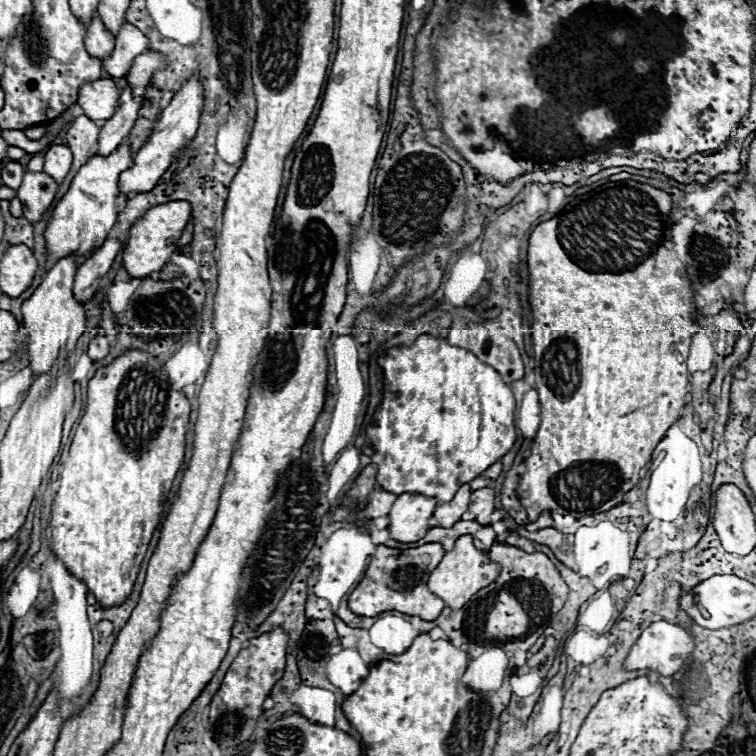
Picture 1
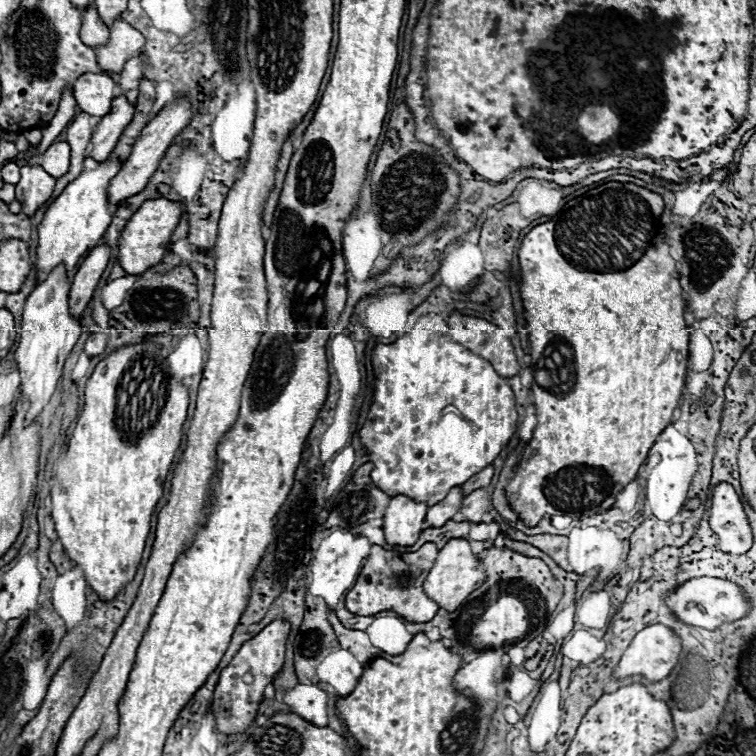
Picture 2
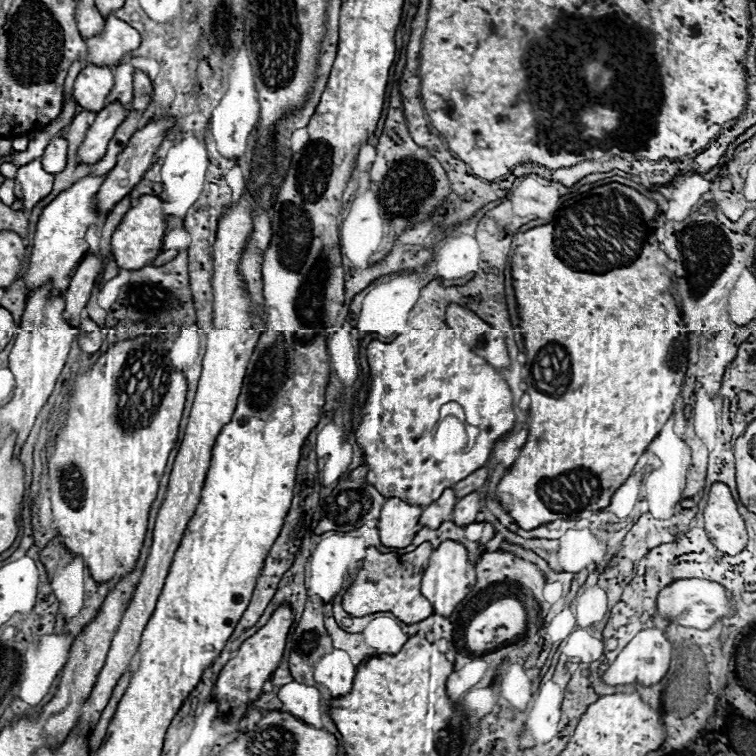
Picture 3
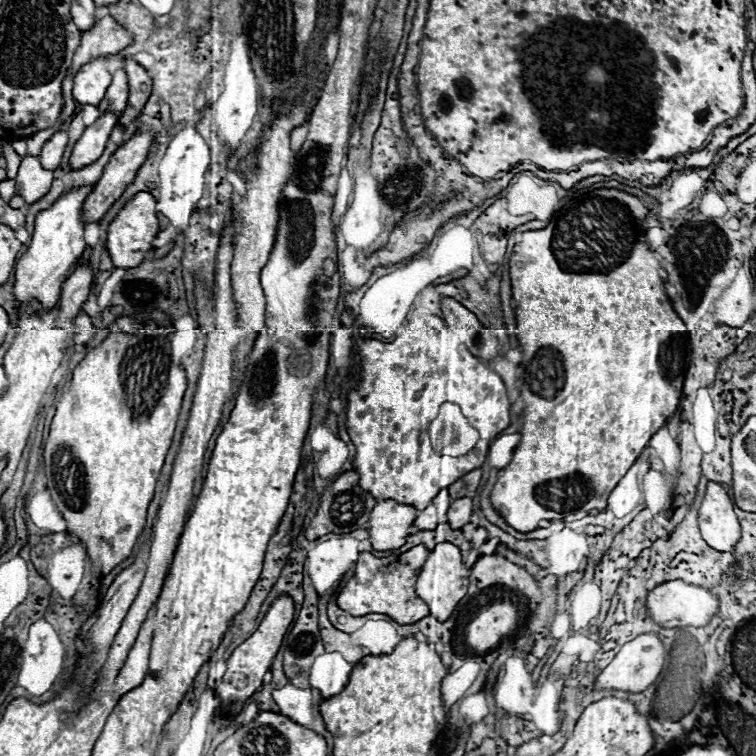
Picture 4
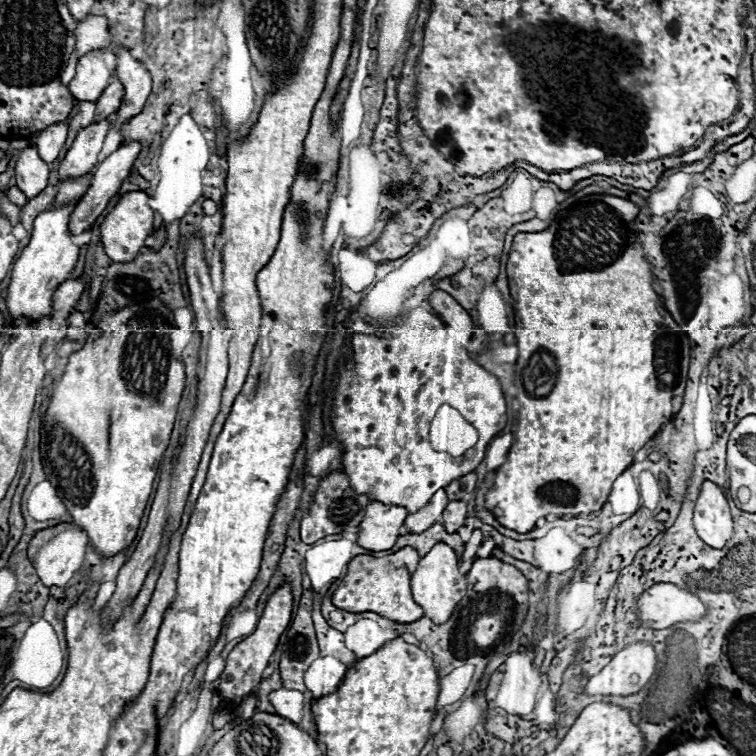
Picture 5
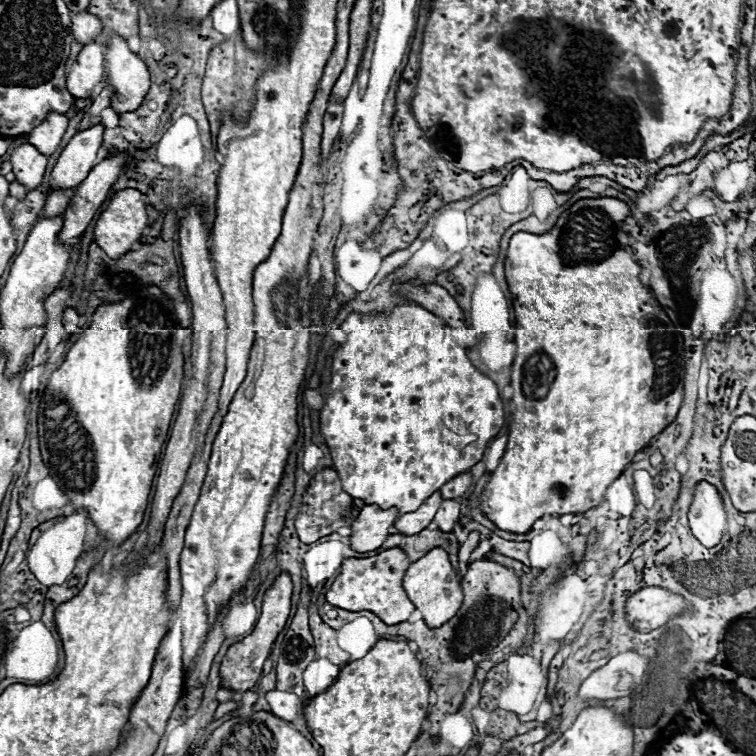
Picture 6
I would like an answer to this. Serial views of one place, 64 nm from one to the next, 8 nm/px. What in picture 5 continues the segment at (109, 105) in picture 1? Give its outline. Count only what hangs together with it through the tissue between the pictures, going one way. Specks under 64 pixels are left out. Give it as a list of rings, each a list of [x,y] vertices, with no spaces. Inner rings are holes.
[[[92,50],[80,56],[76,66],[76,76],[70,82],[70,92],[76,100],[96,102],[98,96],[104,92],[110,80],[110,70],[104,64],[104,52]]]

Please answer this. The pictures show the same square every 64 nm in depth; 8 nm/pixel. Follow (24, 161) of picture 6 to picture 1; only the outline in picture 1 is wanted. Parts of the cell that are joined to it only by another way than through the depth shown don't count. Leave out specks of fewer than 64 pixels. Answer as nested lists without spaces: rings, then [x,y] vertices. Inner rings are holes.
[[[24,172],[24,180],[16,190],[16,196],[22,200],[22,212],[30,222],[38,222],[42,214],[52,206],[56,188],[58,184],[46,172]]]

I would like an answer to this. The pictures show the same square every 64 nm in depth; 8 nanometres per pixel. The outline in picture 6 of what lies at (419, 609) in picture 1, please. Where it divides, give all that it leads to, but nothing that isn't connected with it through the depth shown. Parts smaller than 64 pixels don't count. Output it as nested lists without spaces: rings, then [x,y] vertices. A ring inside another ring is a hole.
[[[390,548],[390,550],[384,550],[384,552],[380,552],[376,556],[368,556],[368,558],[346,558],[342,562],[340,574],[336,576],[330,590],[326,592],[326,600],[332,606],[344,608],[350,612],[370,610],[384,624],[406,622],[412,616],[412,612],[416,610],[414,604],[410,604],[406,592],[402,592],[402,588],[398,588],[398,580],[402,580],[402,572],[406,572],[406,564],[410,564],[410,560],[406,558],[404,550],[400,550],[400,548]]]

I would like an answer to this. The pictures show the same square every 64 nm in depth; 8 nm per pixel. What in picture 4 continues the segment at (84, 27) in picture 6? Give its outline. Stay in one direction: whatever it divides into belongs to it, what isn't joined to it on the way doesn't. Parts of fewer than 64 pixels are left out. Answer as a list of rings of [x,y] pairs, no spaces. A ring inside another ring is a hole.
[[[104,16],[96,20],[92,28],[80,34],[80,46],[74,52],[74,74],[86,60],[92,60],[94,56],[118,54],[120,50],[130,46],[130,42],[132,42],[130,32],[116,24],[114,18]]]

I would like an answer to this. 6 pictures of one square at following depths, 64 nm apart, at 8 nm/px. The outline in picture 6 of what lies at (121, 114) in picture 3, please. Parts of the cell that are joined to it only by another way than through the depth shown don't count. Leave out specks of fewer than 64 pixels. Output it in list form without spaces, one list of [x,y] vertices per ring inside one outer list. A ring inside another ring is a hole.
[[[96,124],[92,128],[76,132],[58,156],[58,162],[50,176],[50,190],[76,188],[94,168],[98,148],[102,144],[104,126]]]

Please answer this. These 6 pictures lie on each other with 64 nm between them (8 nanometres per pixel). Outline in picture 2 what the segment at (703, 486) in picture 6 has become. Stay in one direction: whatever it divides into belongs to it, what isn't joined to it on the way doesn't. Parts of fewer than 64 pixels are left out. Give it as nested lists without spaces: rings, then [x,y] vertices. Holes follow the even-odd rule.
[[[726,482],[714,486],[708,524],[720,540],[720,550],[726,554],[742,554],[750,550],[752,532],[744,514],[742,502],[734,488]]]

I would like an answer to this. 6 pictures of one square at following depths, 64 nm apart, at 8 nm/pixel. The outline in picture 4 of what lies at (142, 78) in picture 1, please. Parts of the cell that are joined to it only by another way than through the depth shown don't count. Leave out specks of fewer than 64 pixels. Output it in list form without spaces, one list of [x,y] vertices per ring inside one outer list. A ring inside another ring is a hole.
[[[116,70],[112,84],[106,90],[106,96],[98,104],[98,110],[100,112],[120,112],[120,110],[126,108],[126,102],[128,102],[126,74],[124,74],[124,70]]]

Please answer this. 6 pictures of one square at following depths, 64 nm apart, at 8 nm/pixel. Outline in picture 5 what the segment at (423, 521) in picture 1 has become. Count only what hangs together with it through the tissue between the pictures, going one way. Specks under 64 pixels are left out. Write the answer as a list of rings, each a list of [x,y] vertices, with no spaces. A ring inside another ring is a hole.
[[[372,502],[366,506],[366,514],[360,522],[358,546],[380,552],[392,548],[396,538],[404,534],[404,520],[410,512],[402,506],[384,506],[380,502]]]

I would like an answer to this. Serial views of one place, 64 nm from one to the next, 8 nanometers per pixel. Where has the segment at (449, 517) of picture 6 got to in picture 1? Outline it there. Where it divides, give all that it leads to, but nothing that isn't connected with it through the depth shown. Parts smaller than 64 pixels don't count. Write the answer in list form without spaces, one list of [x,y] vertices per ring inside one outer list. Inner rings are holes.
[[[492,488],[474,490],[470,496],[468,512],[474,514],[474,520],[478,524],[490,524],[490,514],[494,512],[494,502],[496,502],[496,494]]]

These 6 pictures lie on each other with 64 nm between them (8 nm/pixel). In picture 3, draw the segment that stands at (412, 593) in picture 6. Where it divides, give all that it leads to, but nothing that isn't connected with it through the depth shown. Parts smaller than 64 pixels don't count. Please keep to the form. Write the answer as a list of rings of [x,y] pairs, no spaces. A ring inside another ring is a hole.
[[[446,540],[432,552],[428,568],[424,570],[424,576],[422,576],[422,582],[420,582],[420,592],[432,604],[434,614],[450,616],[454,612],[454,608],[470,592],[474,580],[476,580],[476,572],[474,572],[474,566],[468,564],[466,548],[460,542]]]

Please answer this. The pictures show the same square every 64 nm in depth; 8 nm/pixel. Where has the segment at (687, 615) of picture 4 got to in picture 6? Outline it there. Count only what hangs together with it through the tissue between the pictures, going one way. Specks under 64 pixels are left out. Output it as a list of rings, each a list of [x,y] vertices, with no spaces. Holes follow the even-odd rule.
[[[642,588],[628,596],[624,604],[624,616],[634,630],[650,632],[664,626],[672,616],[688,610],[688,602],[682,596],[664,588]]]

